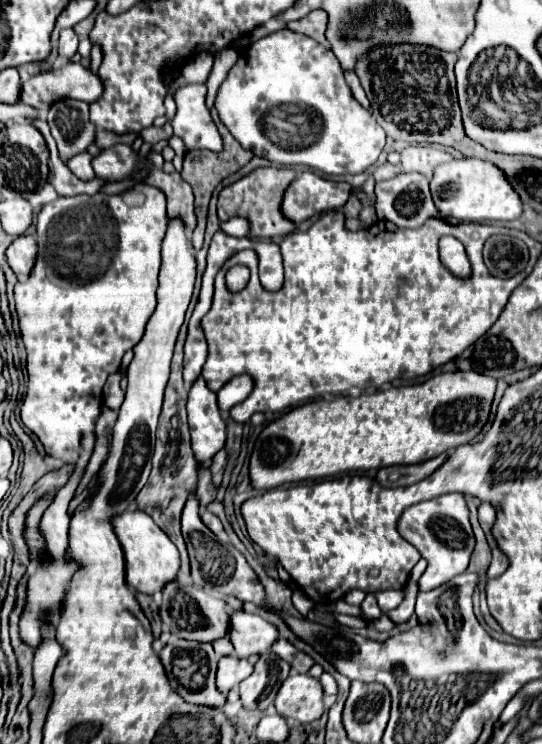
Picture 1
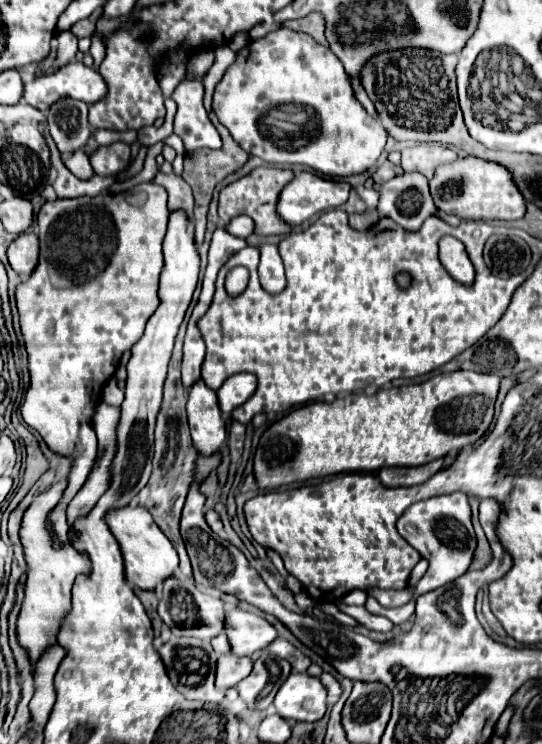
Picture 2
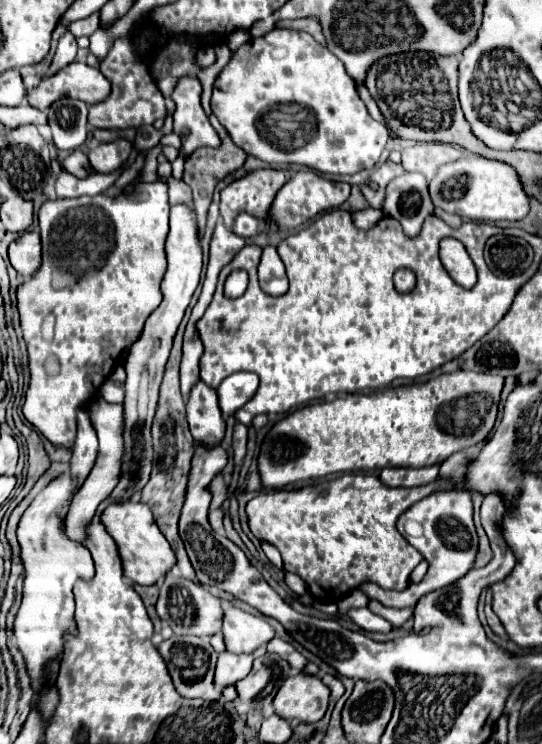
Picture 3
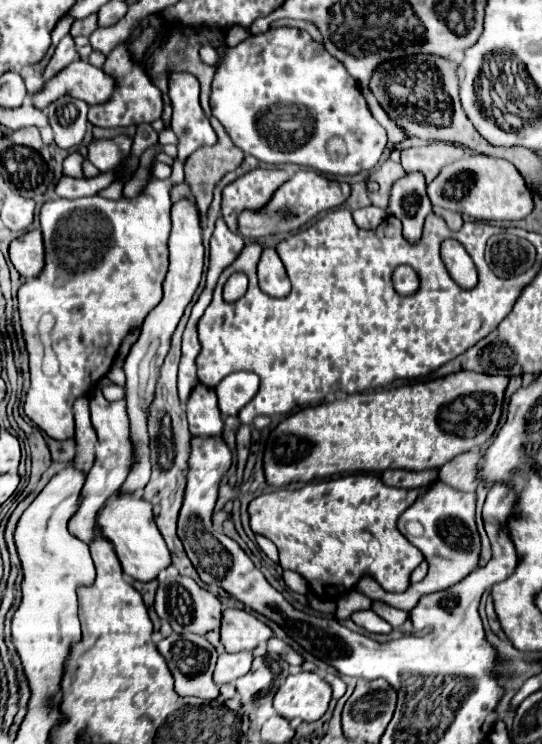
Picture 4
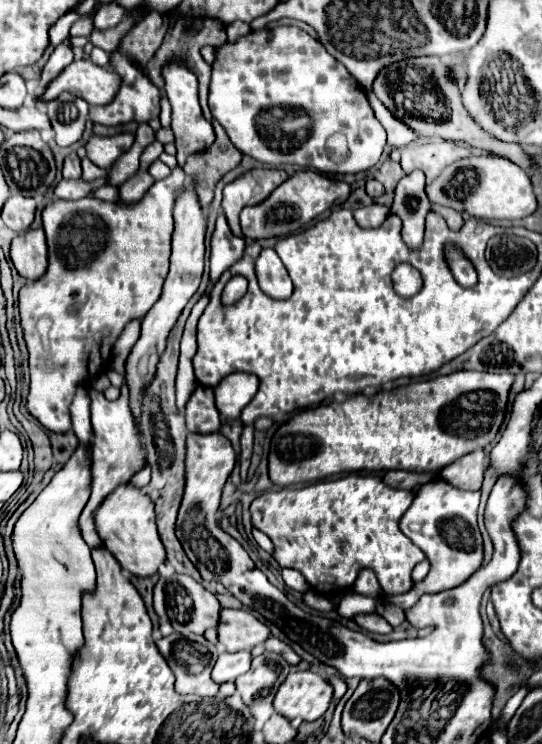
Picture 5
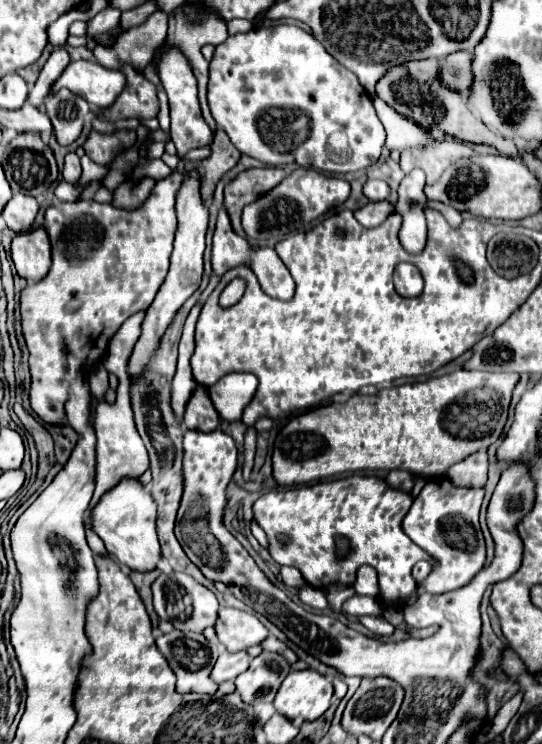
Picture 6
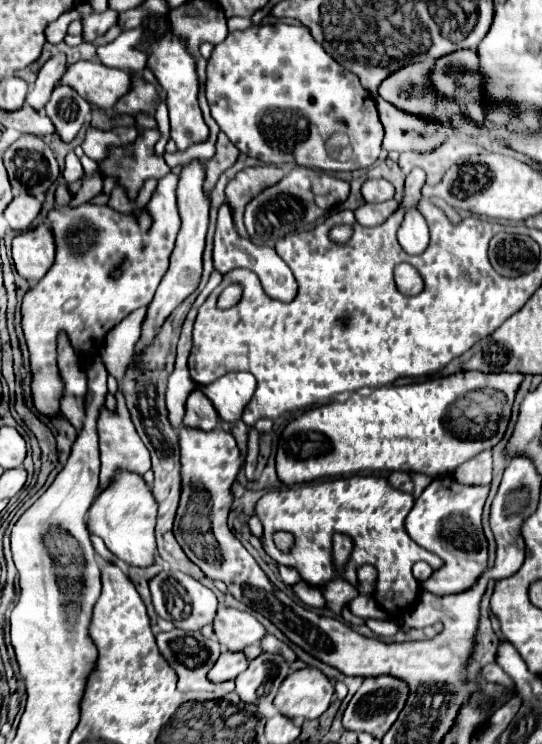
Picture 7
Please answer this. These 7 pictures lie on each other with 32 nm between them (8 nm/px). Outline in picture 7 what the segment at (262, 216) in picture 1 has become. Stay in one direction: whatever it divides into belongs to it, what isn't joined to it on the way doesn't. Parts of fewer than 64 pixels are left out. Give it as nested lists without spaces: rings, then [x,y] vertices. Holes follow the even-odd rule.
[[[256,166],[256,168],[244,168],[242,172],[236,174],[234,180],[228,182],[226,202],[232,210],[232,220],[241,237],[249,238],[243,227],[242,210],[244,206],[268,186],[278,184],[282,178],[284,178],[284,170],[278,166]]]

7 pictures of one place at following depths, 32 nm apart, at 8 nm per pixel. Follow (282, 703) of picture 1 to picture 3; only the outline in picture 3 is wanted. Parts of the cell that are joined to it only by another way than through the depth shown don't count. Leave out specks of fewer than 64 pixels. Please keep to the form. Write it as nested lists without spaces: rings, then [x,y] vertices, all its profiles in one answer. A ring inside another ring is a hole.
[[[300,672],[284,680],[274,698],[274,708],[294,728],[300,722],[318,722],[326,714],[328,696],[330,690],[318,676]]]

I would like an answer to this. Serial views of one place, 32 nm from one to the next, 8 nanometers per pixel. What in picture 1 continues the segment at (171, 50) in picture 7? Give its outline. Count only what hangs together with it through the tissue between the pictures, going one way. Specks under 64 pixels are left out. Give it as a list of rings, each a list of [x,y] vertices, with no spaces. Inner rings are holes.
[[[188,84],[176,92],[176,116],[172,120],[174,134],[180,136],[188,150],[206,148],[212,152],[222,152],[222,136],[210,116],[206,106],[206,86]]]

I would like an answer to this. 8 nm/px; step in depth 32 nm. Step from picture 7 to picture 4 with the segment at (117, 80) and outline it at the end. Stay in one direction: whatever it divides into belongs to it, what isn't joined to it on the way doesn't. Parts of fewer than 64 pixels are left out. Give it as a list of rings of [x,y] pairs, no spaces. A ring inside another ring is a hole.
[[[76,60],[68,64],[62,72],[58,72],[52,80],[46,80],[40,90],[32,94],[32,104],[44,110],[48,104],[68,94],[72,98],[80,98],[86,104],[102,104],[112,94],[112,78],[88,62]]]

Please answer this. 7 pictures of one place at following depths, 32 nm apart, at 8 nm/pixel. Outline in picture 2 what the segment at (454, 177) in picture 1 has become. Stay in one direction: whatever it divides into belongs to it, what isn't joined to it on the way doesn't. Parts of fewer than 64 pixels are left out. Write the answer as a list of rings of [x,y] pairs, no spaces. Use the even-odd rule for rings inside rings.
[[[464,156],[438,166],[430,180],[430,192],[440,212],[454,214],[460,220],[518,220],[526,212],[524,198],[516,184],[512,184],[508,170],[500,164],[474,156]]]

